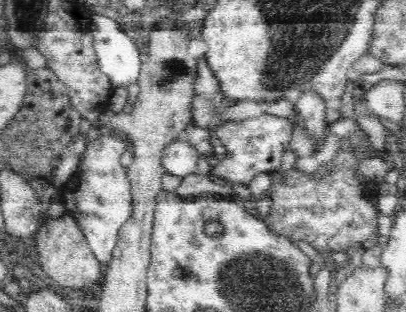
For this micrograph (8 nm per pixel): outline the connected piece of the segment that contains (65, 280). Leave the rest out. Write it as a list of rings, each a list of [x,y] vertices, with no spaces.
[[[66,211],[58,219],[49,219],[39,227],[34,246],[37,250],[35,266],[41,266],[45,276],[55,280],[63,288],[87,291],[92,288],[95,280],[101,277],[101,262],[93,254],[77,221]]]

